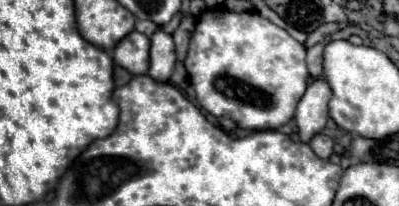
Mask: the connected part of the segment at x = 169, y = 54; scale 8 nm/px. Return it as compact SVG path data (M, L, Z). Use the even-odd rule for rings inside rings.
M157 30L151 36L151 68L149 68L149 76L153 80L159 82L167 82L171 78L173 66L177 62L177 54L175 54L175 44L171 34Z

